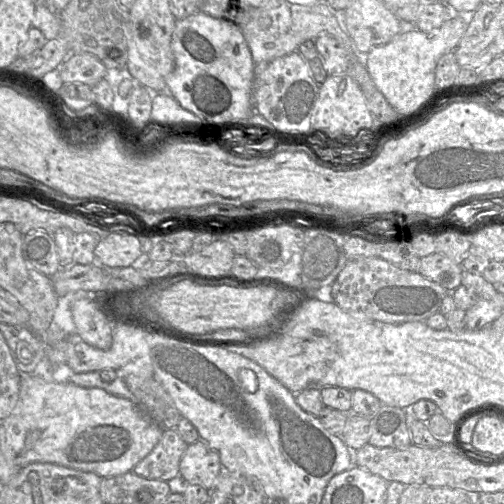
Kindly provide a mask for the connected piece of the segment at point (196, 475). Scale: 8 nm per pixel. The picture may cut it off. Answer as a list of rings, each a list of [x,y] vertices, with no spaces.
[[[201,439],[187,446],[179,463],[179,475],[188,483],[213,488],[222,473],[219,455]]]

